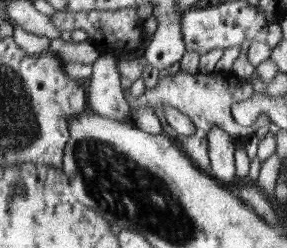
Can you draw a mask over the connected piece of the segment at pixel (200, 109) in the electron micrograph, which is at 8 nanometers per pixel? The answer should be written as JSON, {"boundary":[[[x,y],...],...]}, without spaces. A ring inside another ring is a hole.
{"boundary":[[[180,68],[173,75],[168,75],[157,82],[151,90],[146,90],[142,96],[134,100],[134,106],[152,107],[158,115],[158,119],[162,124],[164,134],[174,135],[180,139],[183,146],[186,147],[186,152],[194,159],[198,168],[203,171],[210,170],[211,162],[208,162],[208,153],[206,152],[206,132],[210,132],[214,125],[218,125],[226,132],[236,136],[248,136],[254,134],[256,130],[270,126],[270,119],[264,114],[260,114],[252,126],[240,126],[231,115],[231,106],[234,103],[247,101],[254,96],[253,86],[250,80],[245,80],[236,77],[232,72],[218,72],[214,71],[210,75],[206,75],[198,71],[196,74],[188,74],[187,71]],[[165,104],[169,104],[177,108],[182,114],[185,114],[194,123],[195,133],[189,137],[182,136],[168,124],[164,110]]]}

